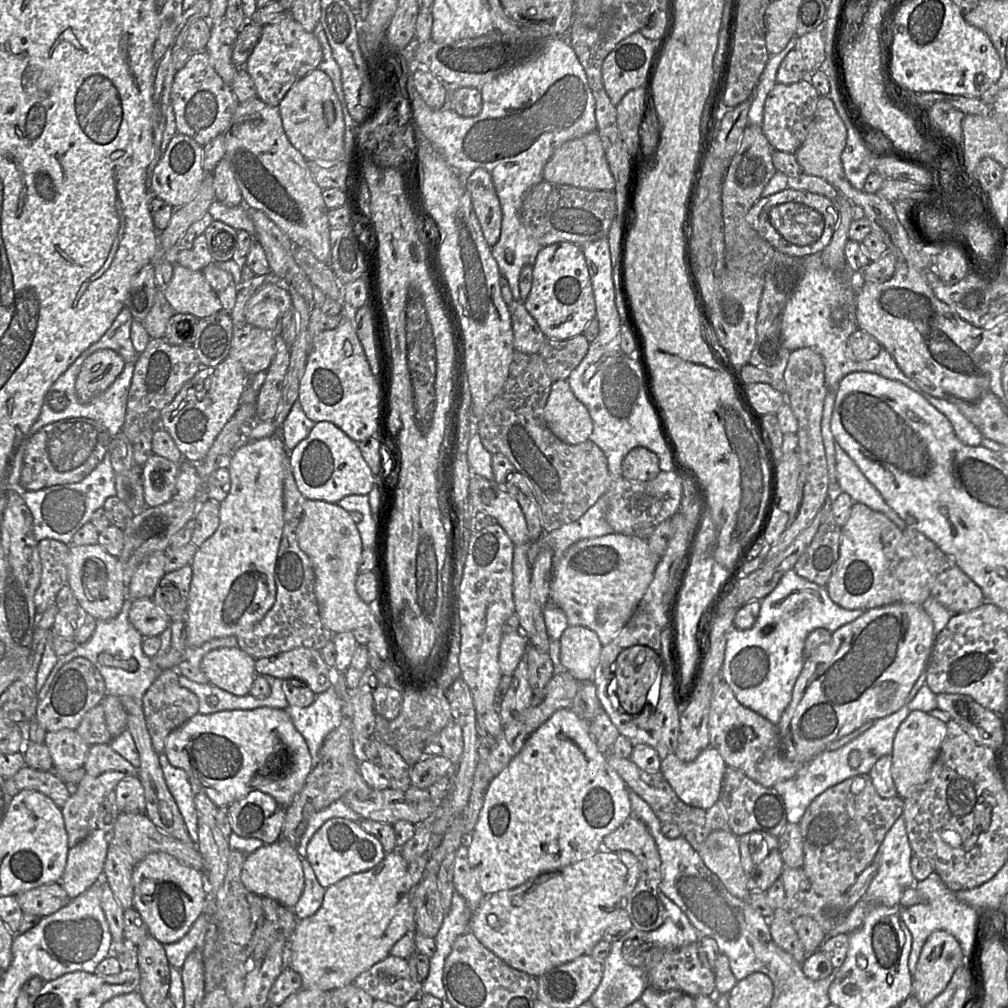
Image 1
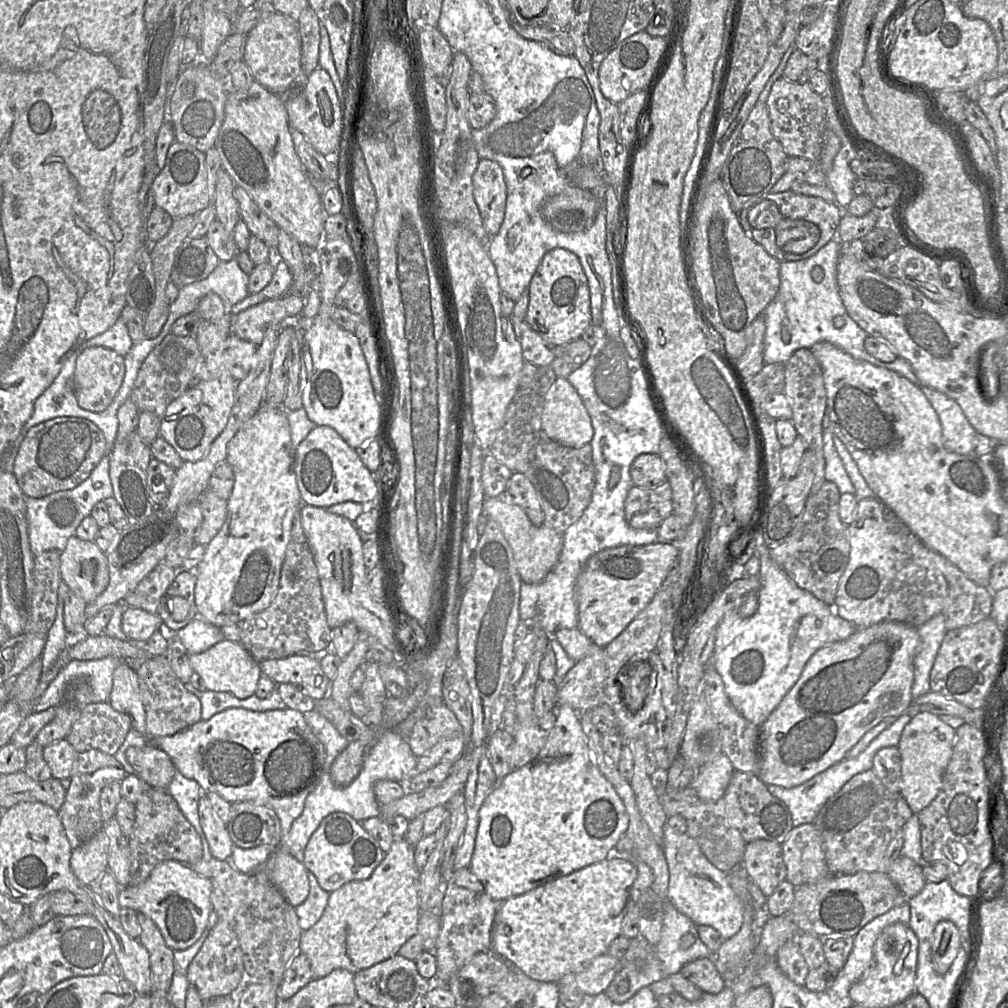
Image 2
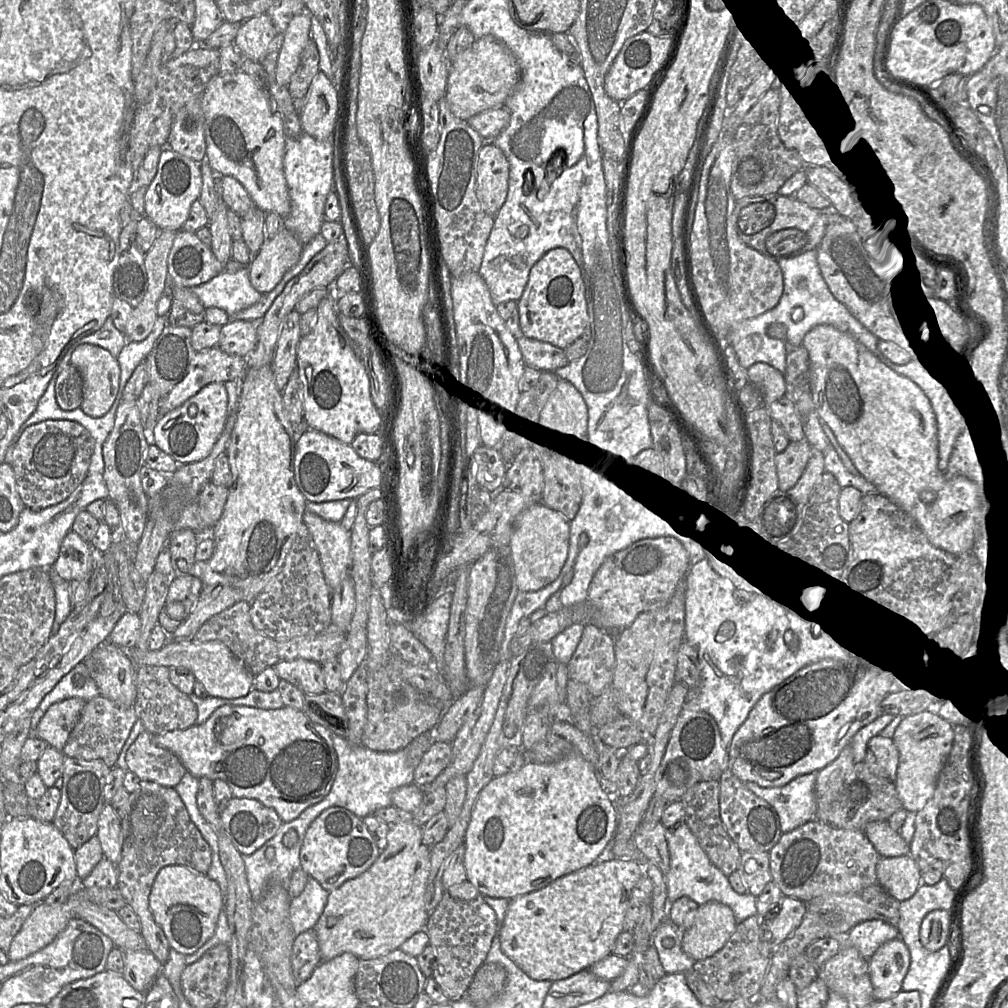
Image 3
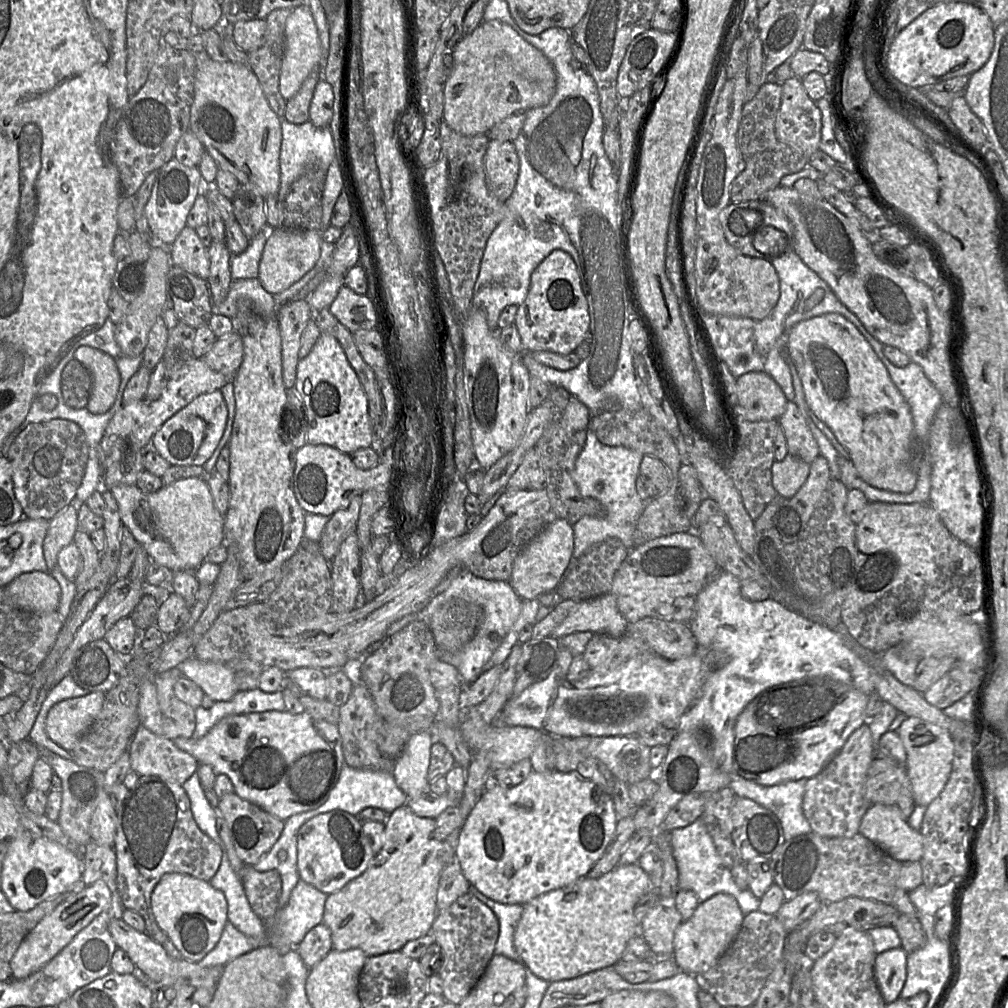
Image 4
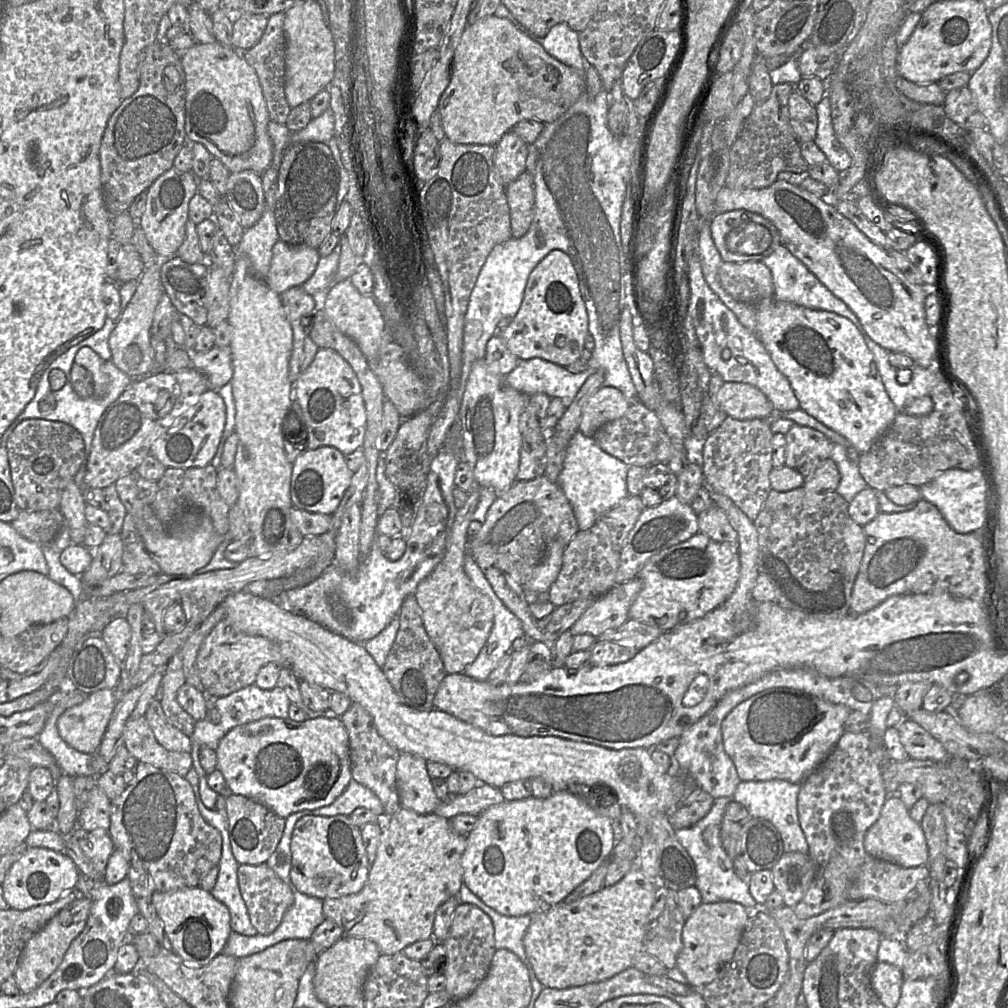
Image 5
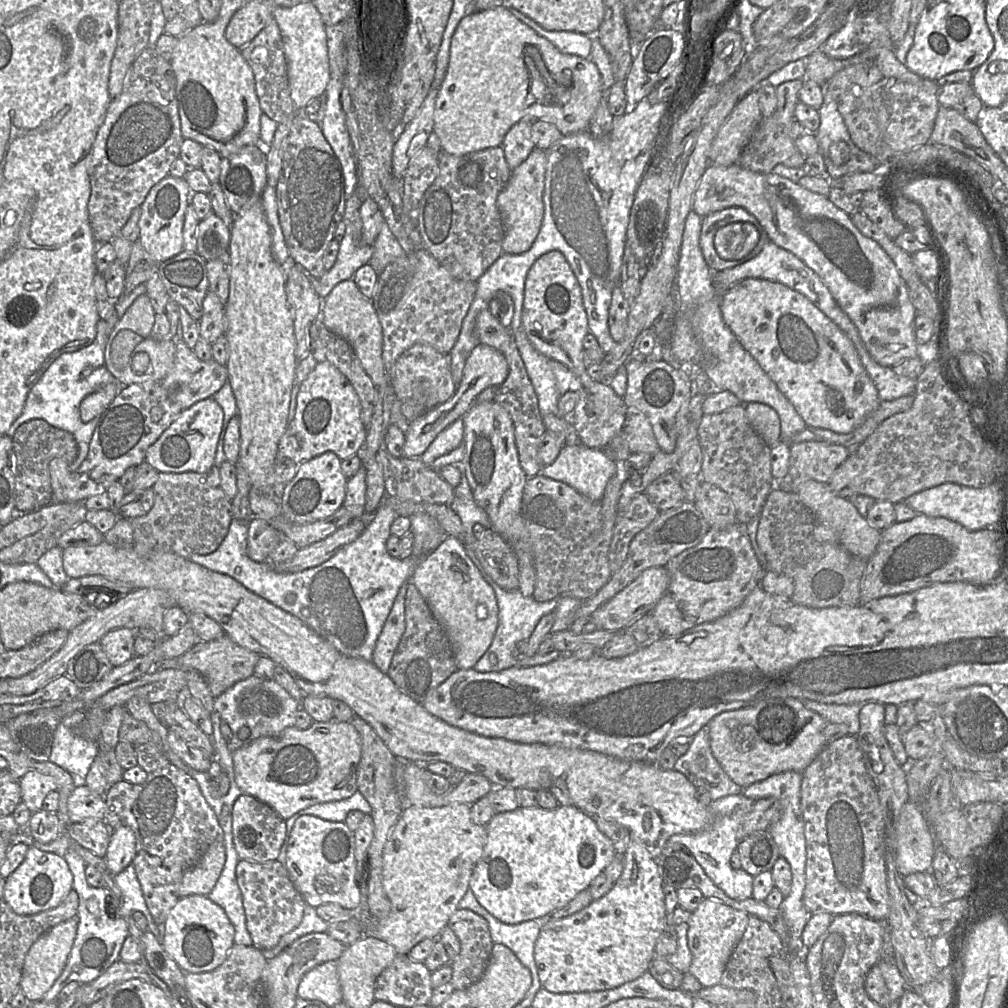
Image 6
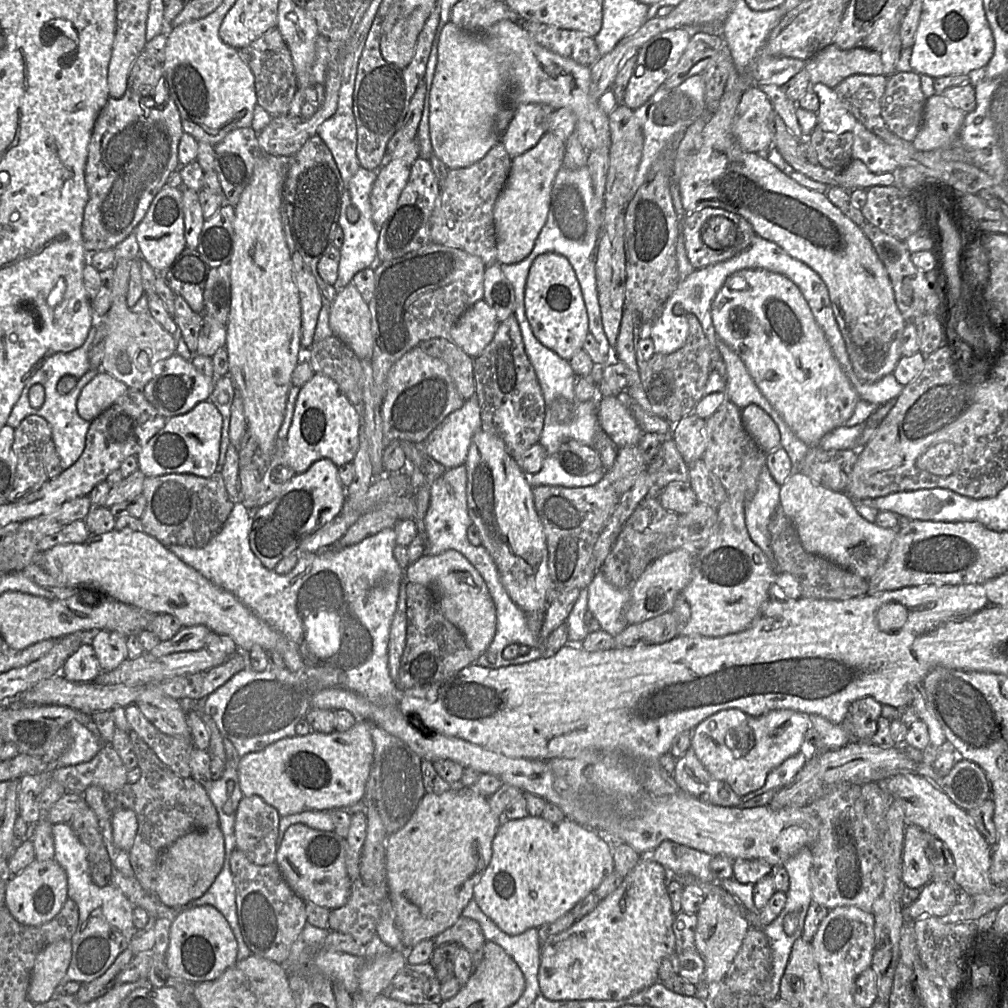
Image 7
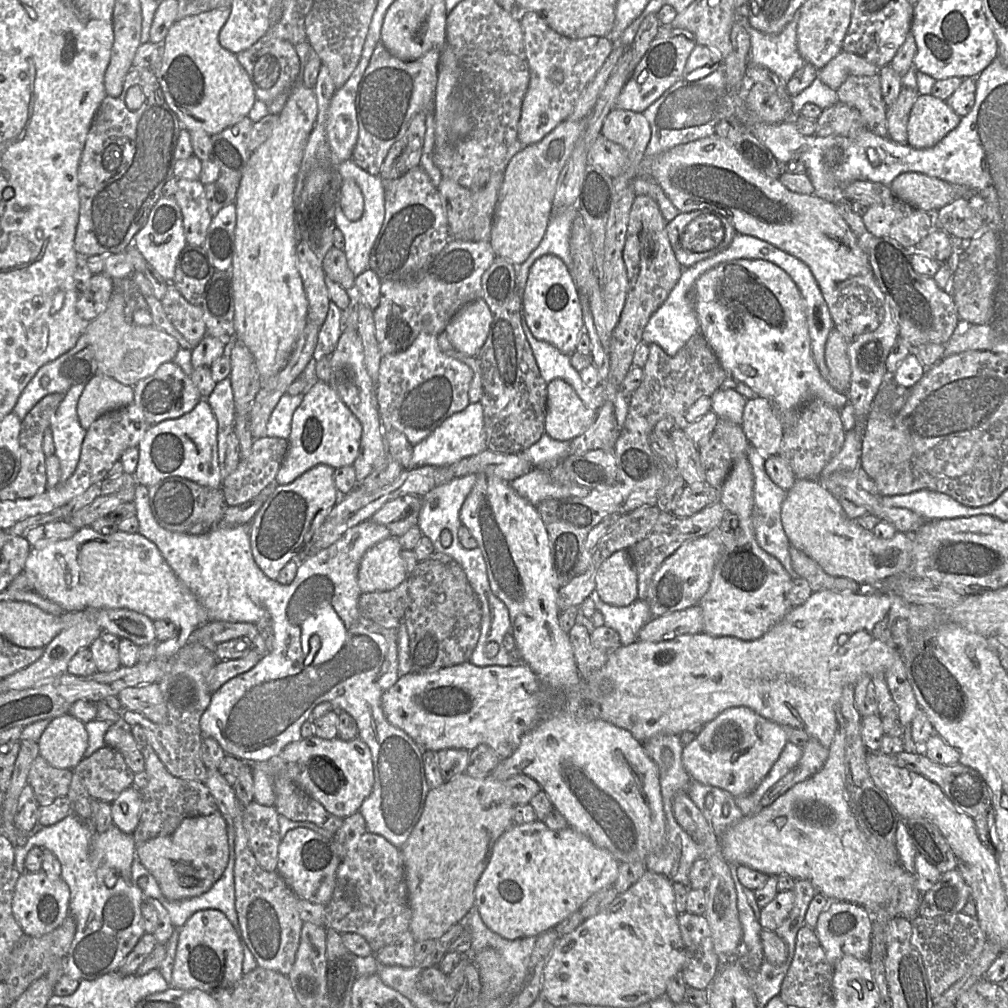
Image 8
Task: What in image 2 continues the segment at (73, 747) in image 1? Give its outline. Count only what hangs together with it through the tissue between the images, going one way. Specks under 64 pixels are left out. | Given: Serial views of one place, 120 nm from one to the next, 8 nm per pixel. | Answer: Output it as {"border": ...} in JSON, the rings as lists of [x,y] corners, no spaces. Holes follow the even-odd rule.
{"border":[[[59,739],[43,747],[42,758],[57,779],[69,778],[74,768],[78,752],[66,739]]]}

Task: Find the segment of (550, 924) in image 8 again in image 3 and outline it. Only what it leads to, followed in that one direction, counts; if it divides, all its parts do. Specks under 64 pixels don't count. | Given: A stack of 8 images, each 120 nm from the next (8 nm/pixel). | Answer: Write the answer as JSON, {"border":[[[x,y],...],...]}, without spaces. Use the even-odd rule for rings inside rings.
{"border":[[[570,754],[561,761],[550,764],[528,763],[520,770],[493,780],[478,797],[464,839],[464,865],[468,881],[482,894],[496,899],[512,900],[518,896],[540,891],[567,875],[592,866],[604,849],[614,839],[619,819],[619,807],[615,805],[602,789],[598,772],[580,754]]]}

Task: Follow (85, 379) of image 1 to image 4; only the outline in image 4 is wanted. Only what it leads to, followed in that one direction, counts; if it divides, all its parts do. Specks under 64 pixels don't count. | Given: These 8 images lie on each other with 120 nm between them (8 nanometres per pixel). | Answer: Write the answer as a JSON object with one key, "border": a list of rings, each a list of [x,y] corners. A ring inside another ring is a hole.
{"border":[[[90,346],[79,347],[74,359],[88,369],[92,376],[91,393],[86,408],[92,414],[107,412],[116,400],[121,381],[115,359]]]}

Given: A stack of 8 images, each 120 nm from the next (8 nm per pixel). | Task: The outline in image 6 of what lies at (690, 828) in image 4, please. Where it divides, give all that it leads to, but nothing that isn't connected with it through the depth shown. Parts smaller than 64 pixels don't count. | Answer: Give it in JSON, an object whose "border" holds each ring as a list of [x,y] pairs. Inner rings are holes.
{"border":[[[729,795],[714,800],[709,806],[710,823],[702,831],[688,834],[676,834],[668,839],[668,843],[677,843],[685,847],[702,867],[706,875],[714,884],[725,892],[732,899],[746,900],[753,895],[753,876],[742,869],[734,870],[731,867],[730,859],[742,838],[742,822],[744,816],[751,810],[751,798],[740,795]],[[744,804],[748,807],[744,807]]]}

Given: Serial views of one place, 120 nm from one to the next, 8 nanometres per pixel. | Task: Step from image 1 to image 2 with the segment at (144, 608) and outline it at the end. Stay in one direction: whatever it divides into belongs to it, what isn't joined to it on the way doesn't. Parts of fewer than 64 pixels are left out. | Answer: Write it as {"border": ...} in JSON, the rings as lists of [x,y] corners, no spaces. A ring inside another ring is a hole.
{"border":[[[125,605],[122,630],[129,640],[145,643],[159,629],[162,629],[162,624],[158,614]]]}

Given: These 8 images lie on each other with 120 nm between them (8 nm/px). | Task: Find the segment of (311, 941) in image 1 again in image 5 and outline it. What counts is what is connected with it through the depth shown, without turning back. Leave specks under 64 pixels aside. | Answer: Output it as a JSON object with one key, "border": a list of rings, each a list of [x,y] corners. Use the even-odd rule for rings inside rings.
{"border":[[[401,807],[392,817],[388,818],[388,822],[382,824],[383,831],[380,837],[380,843],[376,852],[376,858],[370,864],[368,879],[364,887],[355,894],[346,895],[336,899],[323,900],[323,914],[326,919],[334,921],[344,931],[344,937],[357,937],[374,942],[381,955],[392,955],[402,952],[403,949],[417,941],[433,938],[433,926],[435,913],[438,907],[452,897],[458,897],[463,881],[463,867],[461,863],[462,854],[466,847],[466,835],[456,833],[448,819],[441,817],[435,813],[417,814],[416,812]]]}

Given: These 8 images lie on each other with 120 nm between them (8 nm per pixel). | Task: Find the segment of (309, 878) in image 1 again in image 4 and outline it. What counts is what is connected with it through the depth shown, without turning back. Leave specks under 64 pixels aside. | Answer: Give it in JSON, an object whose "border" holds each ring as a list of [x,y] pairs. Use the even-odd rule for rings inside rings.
{"border":[[[302,880],[294,887],[289,902],[274,922],[293,946],[298,946],[312,928],[323,923],[327,896]]]}

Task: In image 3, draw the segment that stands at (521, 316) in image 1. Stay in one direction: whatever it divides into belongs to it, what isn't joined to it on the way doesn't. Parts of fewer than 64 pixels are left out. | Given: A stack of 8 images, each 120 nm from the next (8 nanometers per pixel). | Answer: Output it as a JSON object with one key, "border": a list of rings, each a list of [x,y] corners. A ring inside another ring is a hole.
{"border":[[[524,335],[517,339],[526,366],[542,372],[555,372],[570,362],[564,350],[549,343],[530,339]]]}

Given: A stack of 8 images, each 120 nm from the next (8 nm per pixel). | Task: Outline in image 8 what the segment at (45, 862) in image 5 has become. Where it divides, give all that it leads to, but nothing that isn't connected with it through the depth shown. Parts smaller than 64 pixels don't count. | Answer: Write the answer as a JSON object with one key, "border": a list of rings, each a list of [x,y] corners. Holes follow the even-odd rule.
{"border":[[[23,872],[18,878],[12,900],[13,915],[26,935],[39,937],[59,927],[70,913],[70,889],[61,878],[38,872]]]}

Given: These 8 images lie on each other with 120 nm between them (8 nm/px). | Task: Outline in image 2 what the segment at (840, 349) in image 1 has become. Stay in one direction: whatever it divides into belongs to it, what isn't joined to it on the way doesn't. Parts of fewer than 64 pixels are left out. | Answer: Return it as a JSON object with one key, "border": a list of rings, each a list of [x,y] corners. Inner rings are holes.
{"border":[[[832,239],[807,259],[780,263],[778,292],[763,311],[766,324],[764,365],[786,364],[796,350],[810,349],[817,342],[829,342],[856,360],[870,363],[878,368],[894,370],[895,373],[907,379],[905,372],[901,370],[901,367],[908,369],[910,364],[907,361],[897,357],[893,362],[882,362],[868,354],[864,348],[864,341],[868,335],[850,317],[838,290],[837,264],[842,245],[839,240]],[[816,266],[821,267],[824,272],[820,282],[815,282],[812,278],[812,270]]]}

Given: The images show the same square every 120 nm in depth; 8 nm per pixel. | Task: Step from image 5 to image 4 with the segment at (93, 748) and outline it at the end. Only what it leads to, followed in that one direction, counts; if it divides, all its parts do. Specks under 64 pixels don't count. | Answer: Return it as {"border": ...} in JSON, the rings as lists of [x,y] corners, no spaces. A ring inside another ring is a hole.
{"border":[[[94,692],[54,705],[45,723],[48,737],[65,750],[73,750],[100,713],[104,699],[104,693]]]}

